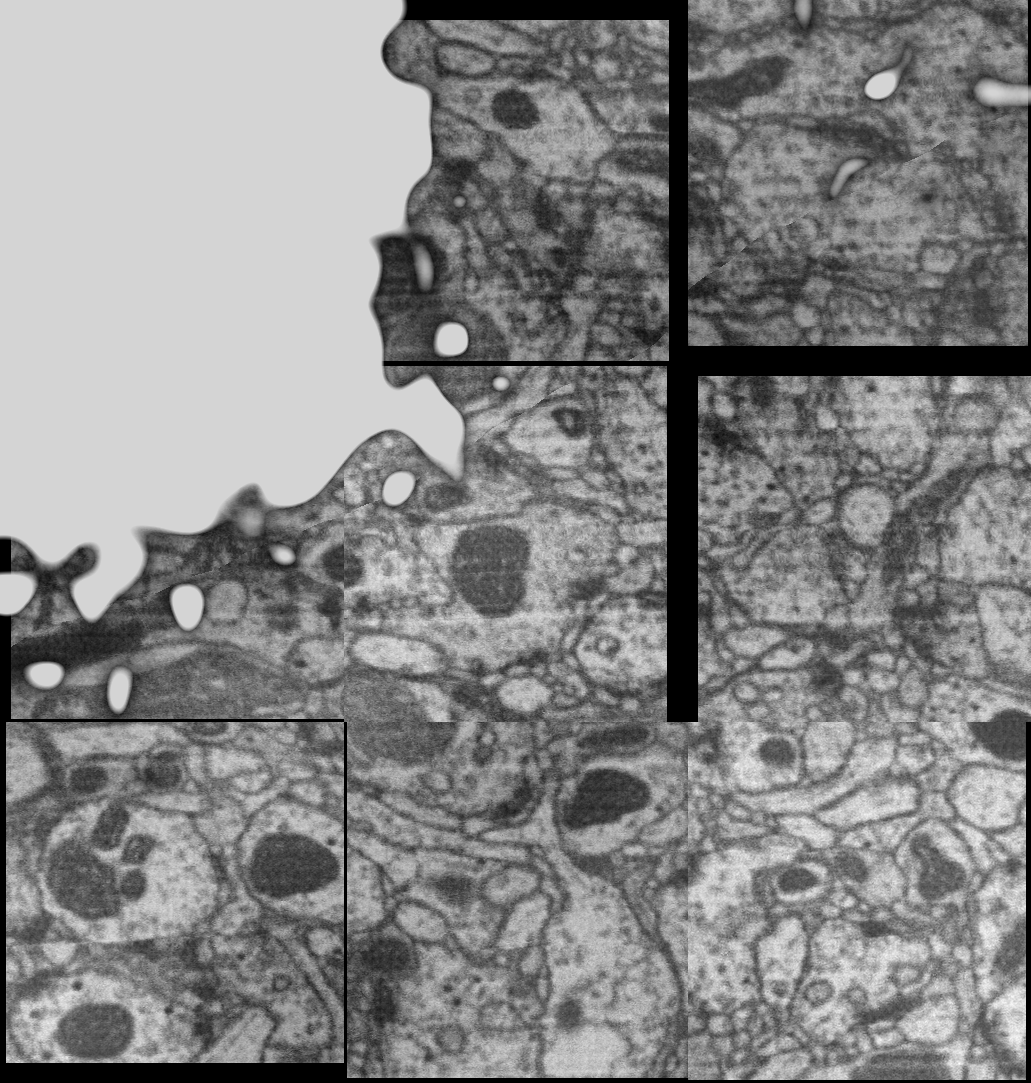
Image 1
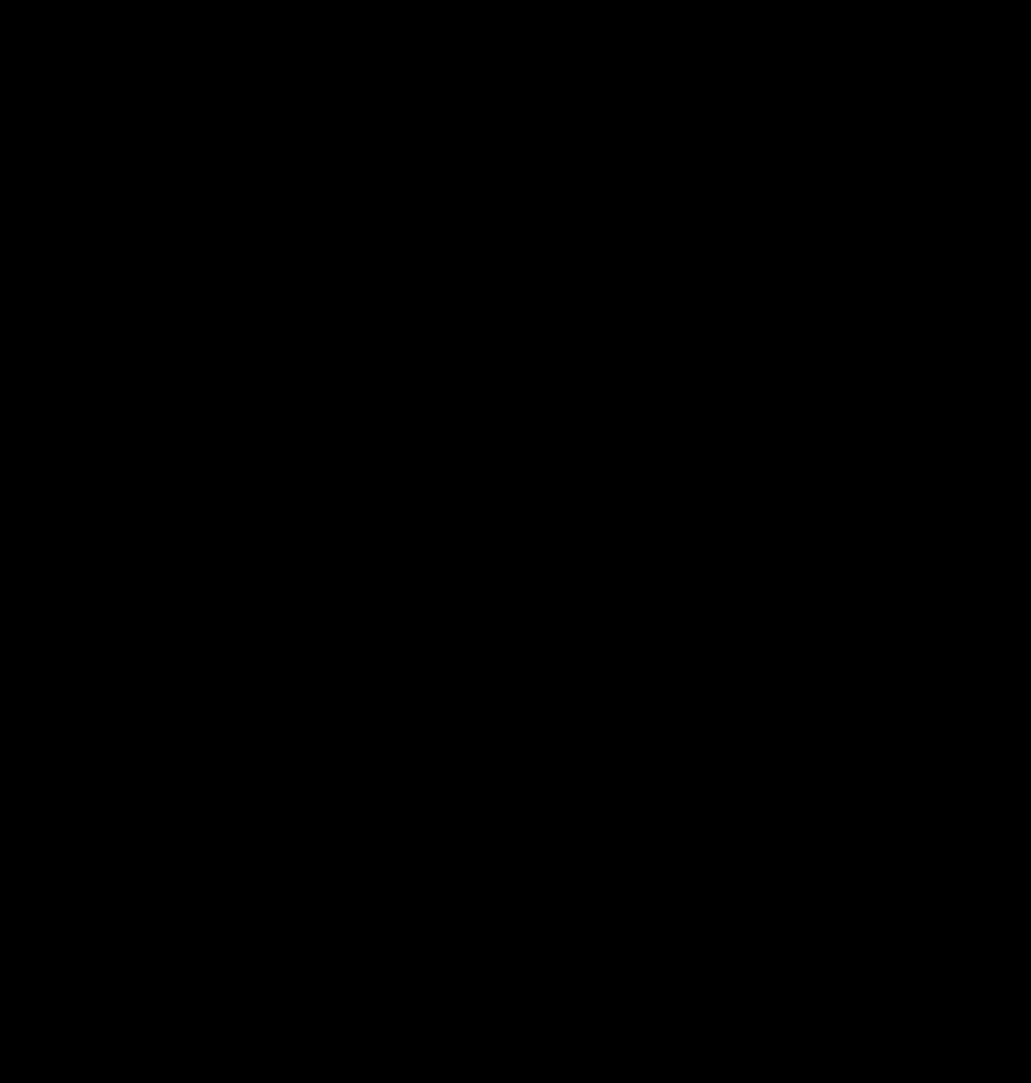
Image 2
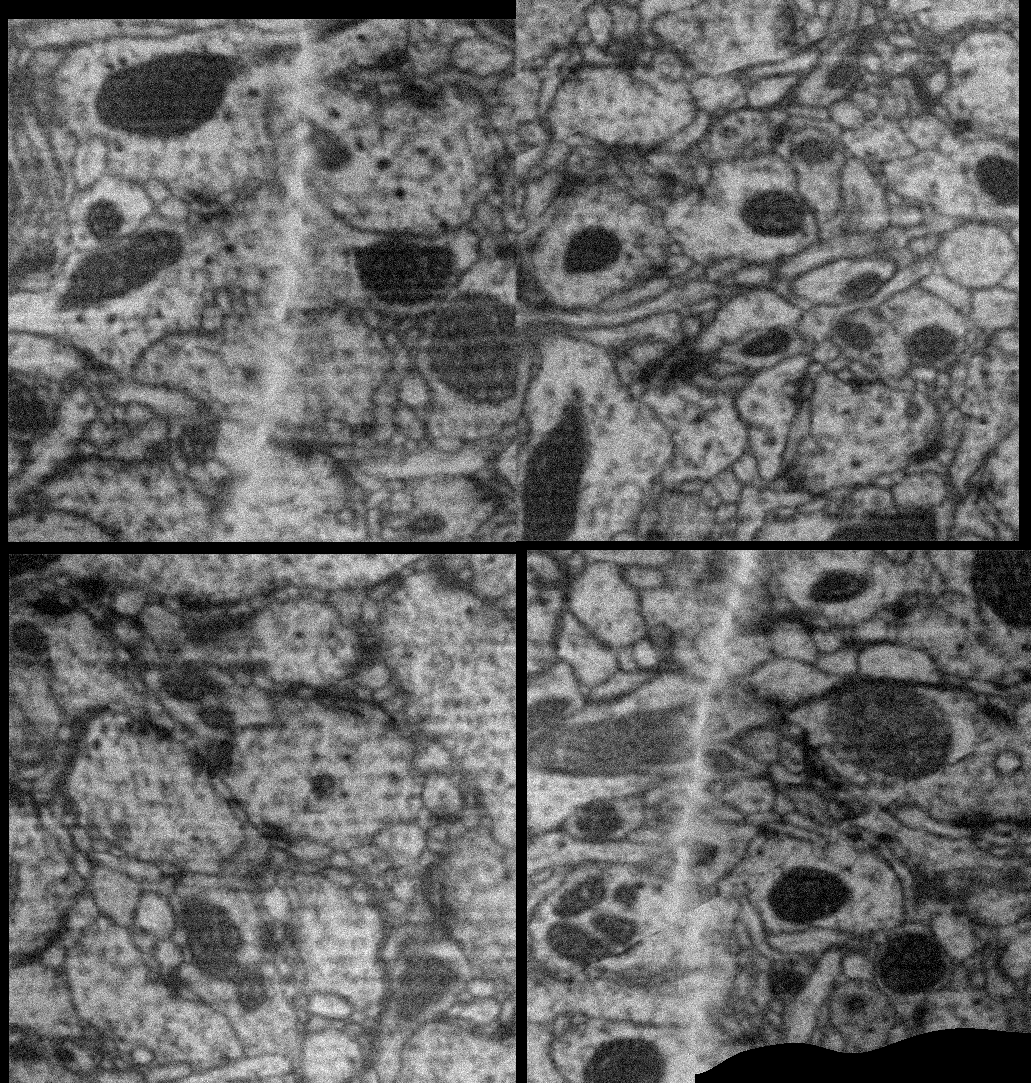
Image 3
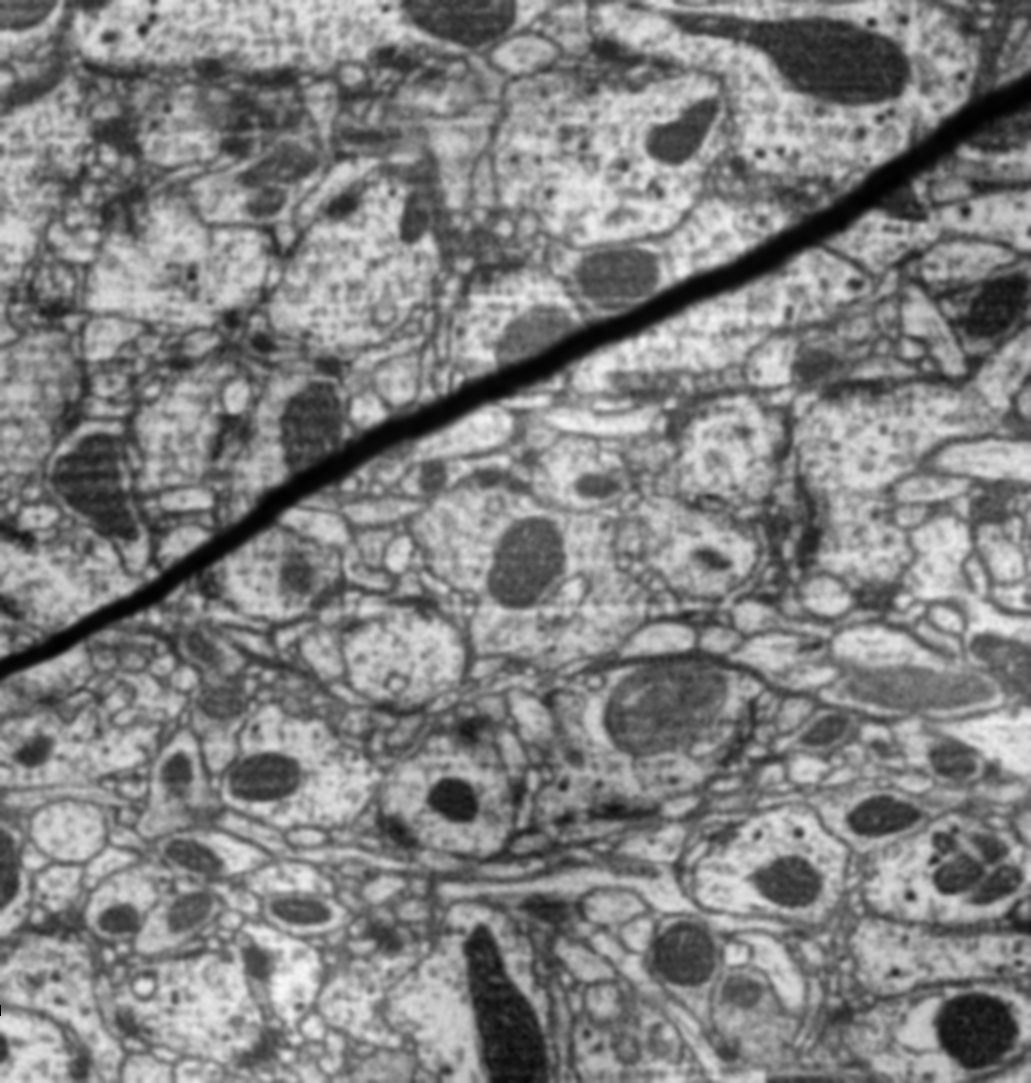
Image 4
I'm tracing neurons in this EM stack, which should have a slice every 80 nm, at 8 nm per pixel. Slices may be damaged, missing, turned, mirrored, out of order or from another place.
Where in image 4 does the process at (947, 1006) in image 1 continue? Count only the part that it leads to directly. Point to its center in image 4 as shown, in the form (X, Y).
(141, 1073)

